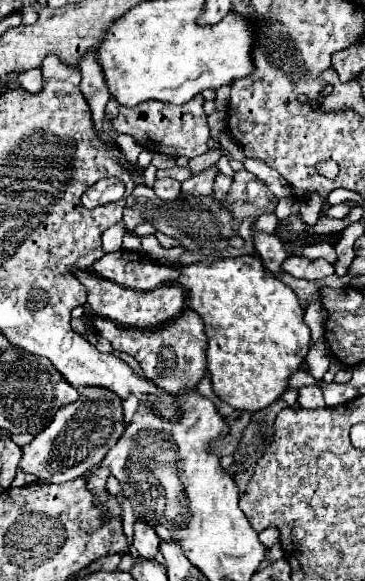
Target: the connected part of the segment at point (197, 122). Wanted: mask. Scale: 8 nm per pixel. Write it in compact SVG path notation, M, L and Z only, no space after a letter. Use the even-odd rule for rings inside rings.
M202 94L194 96L190 102L180 104L180 106L170 106L166 102L142 102L138 106L126 108L120 106L118 108L118 116L112 120L114 130L116 132L124 132L130 134L132 138L136 138L136 142L148 150L154 152L162 152L168 156L200 156L208 152L208 124L206 124L206 114L202 110L204 98Z

